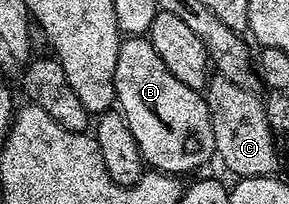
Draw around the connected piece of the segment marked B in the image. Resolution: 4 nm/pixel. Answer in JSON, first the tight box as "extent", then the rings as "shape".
{"extent":[112,35,216,174],"shape":[[[147,35],[121,39],[112,81],[118,111],[123,114],[126,126],[130,126],[130,134],[134,134],[134,142],[138,142],[138,150],[149,169],[169,174],[192,172],[216,156],[214,132],[211,130],[211,116],[205,97],[197,89],[186,86],[186,82],[178,82],[178,78],[166,70],[166,62],[158,58],[158,50],[154,50]]]}

